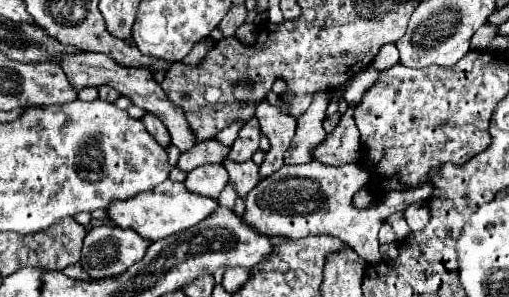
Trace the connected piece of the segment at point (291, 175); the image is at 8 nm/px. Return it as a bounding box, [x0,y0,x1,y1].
[243,161,433,263]

